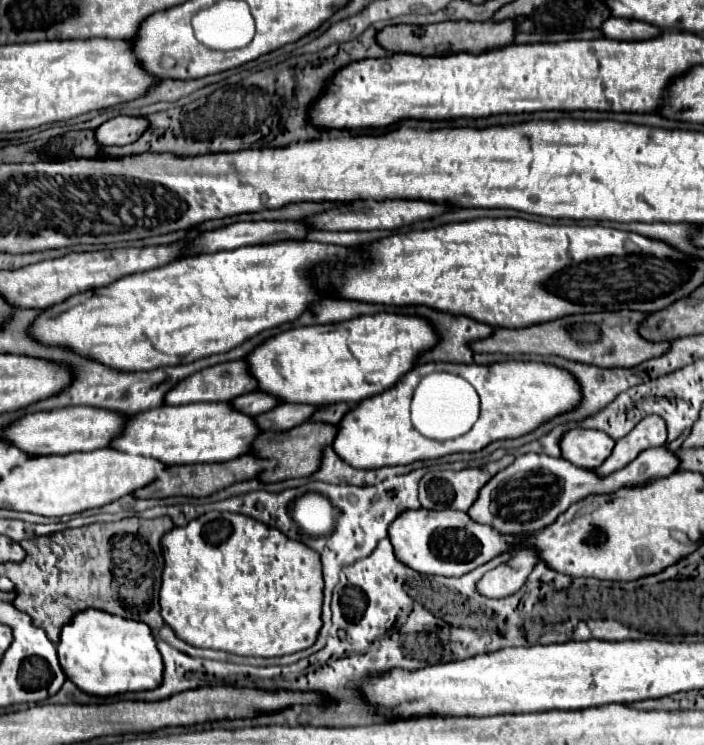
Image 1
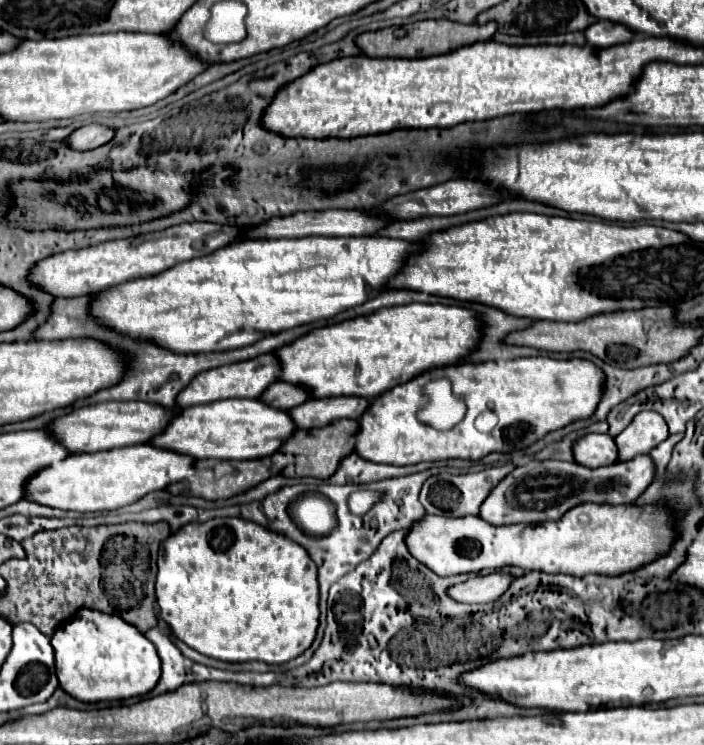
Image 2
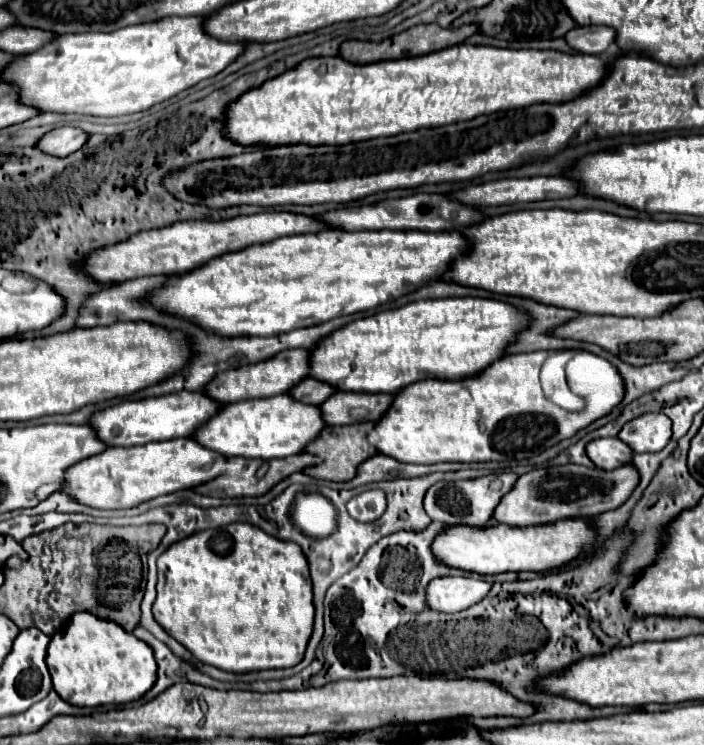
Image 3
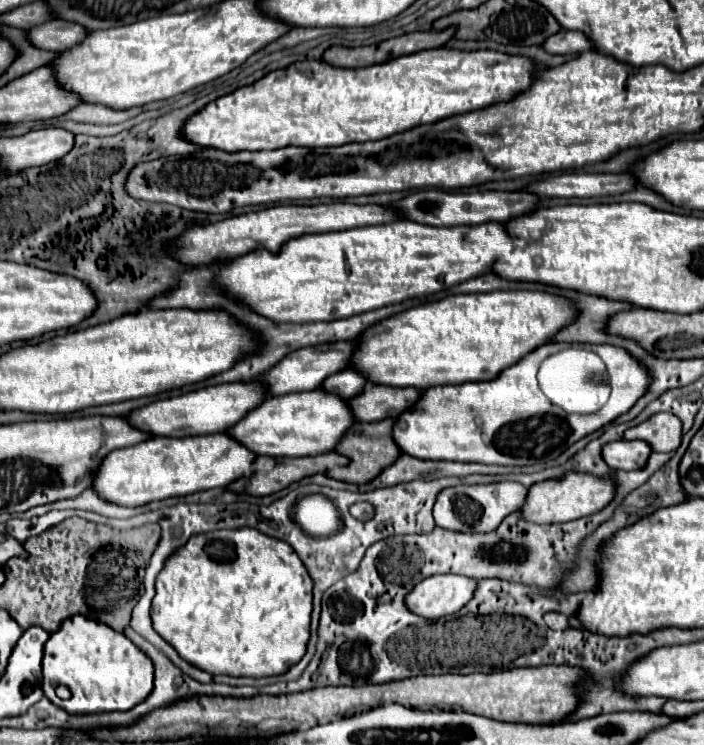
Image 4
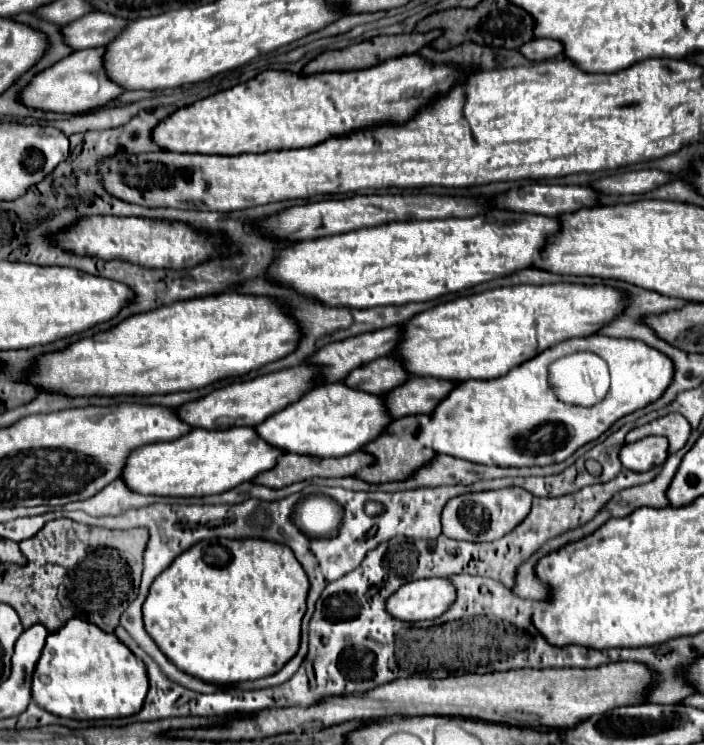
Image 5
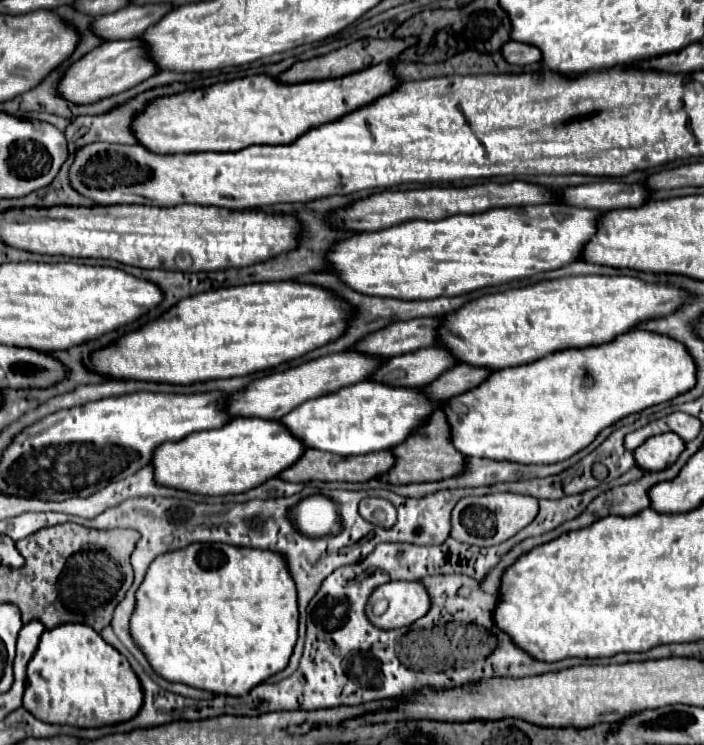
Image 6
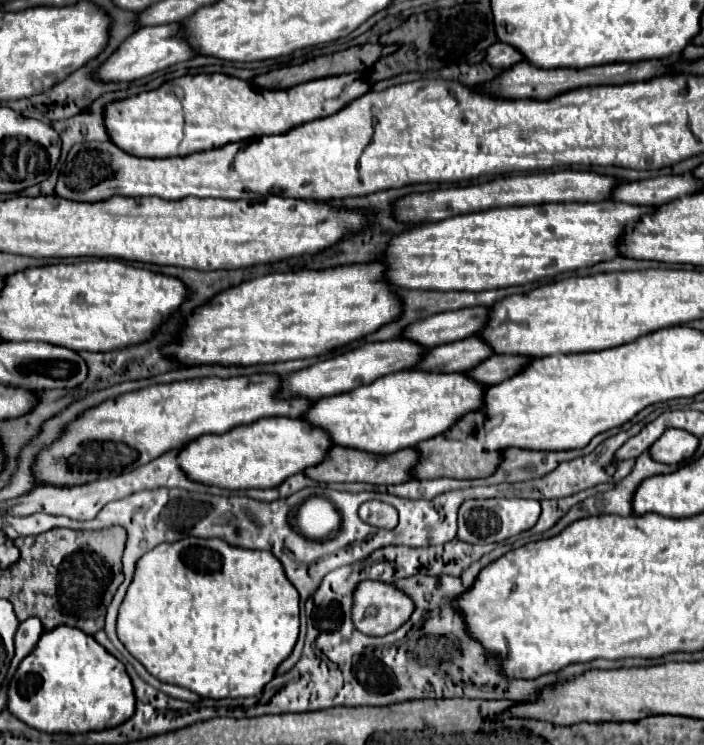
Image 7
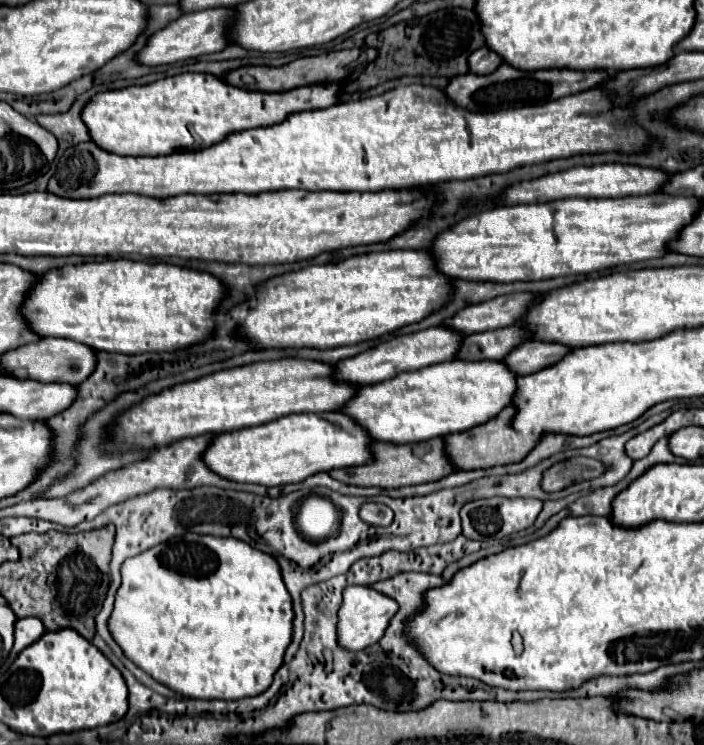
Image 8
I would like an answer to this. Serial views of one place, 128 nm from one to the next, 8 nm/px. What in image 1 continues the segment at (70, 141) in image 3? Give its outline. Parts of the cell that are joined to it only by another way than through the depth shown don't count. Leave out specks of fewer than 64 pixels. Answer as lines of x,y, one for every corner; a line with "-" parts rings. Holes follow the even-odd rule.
116,116
108,122
104,122
96,130
96,138
102,146
124,146
136,142
144,132
148,130
146,118
134,118
134,116

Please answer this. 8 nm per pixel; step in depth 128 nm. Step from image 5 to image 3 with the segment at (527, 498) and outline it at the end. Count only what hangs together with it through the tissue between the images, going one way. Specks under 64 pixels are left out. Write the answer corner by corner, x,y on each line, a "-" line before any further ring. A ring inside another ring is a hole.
514,472
504,474
488,474
474,480
456,480
456,482
438,482
432,484
424,496
424,510
434,522
442,524
470,524
470,526
486,526
492,518
498,500
514,486

